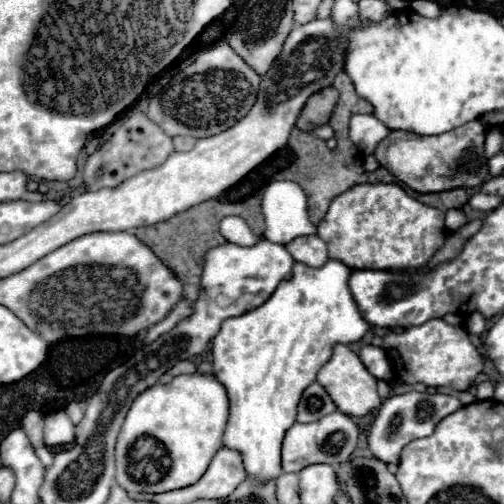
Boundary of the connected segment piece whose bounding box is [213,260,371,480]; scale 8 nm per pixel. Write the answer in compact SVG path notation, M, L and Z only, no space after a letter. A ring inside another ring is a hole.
M327 260L321 268L311 268L307 264L295 262L293 272L291 272L291 278L281 280L279 288L273 292L273 296L265 304L261 304L259 308L255 308L251 312L245 312L243 316L225 320L223 326L221 326L221 330L219 330L219 334L213 338L213 374L225 386L227 396L229 396L229 402L231 402L229 422L227 422L227 430L223 434L223 446L239 450L243 454L243 464L245 464L247 474L255 476L257 480L269 480L269 478L277 478L279 476L279 472L281 472L281 442L283 442L283 436L285 436L287 428L291 428L295 424L295 412L297 412L297 404L299 404L299 398L301 398L303 390L317 378L317 370L329 362L329 358L333 354L333 346L335 344L351 344L351 342L357 342L371 328L363 320L363 316L357 310L357 304L355 304L355 300L353 300L353 296L351 296L351 292L347 288L349 276L351 276L351 270L343 262L339 262L339 260Z

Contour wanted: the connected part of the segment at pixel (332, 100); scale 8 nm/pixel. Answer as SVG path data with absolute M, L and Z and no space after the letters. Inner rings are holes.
M327 86L319 92L315 92L307 104L303 106L301 114L299 114L299 128L305 132L311 132L313 126L321 126L329 120L335 104L339 100L339 92L335 92L333 86Z

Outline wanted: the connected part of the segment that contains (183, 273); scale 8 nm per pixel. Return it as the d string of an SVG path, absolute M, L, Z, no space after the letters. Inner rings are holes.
M261 192L253 194L251 198L243 200L243 202L219 202L219 200L207 200L195 208L189 208L187 212L181 212L177 216L173 216L171 220L153 224L153 226L143 226L135 230L135 236L139 240L143 240L161 260L163 264L169 264L173 268L173 272L183 280L185 288L183 288L183 296L189 300L195 300L195 296L199 296L199 280L201 280L201 258L203 254L213 248L223 244L223 236L219 234L219 222L229 216L229 214L237 214L241 216L255 234L261 234L263 230L263 218L261 218Z

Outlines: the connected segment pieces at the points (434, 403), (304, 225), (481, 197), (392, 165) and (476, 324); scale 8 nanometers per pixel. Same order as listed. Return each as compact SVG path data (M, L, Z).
M405 392L399 396L391 396L387 398L381 408L377 410L377 416L373 420L373 424L369 426L369 448L373 452L375 458L383 460L385 464L399 462L399 454L403 450L403 446L407 446L411 440L415 438L425 438L429 436L435 426L449 414L453 414L455 410L459 410L463 404L459 398L455 396L445 396L445 394L427 394L427 392Z
M271 182L263 194L265 238L277 244L289 244L297 236L315 234L307 214L307 198L295 182Z
M473 194L473 198L469 200L469 204L477 210L485 210L485 212L491 212L495 210L499 204L501 204L501 196L497 194Z
M473 120L465 126L459 126L439 136L415 136L409 132L391 132L385 140L379 142L373 156L397 180L401 180L411 190L421 194L443 192L453 188L475 188L489 178L487 158L483 154L485 134L487 128L479 120Z
M474 312L467 317L466 327L470 334L481 335L486 331L486 321L479 312Z

